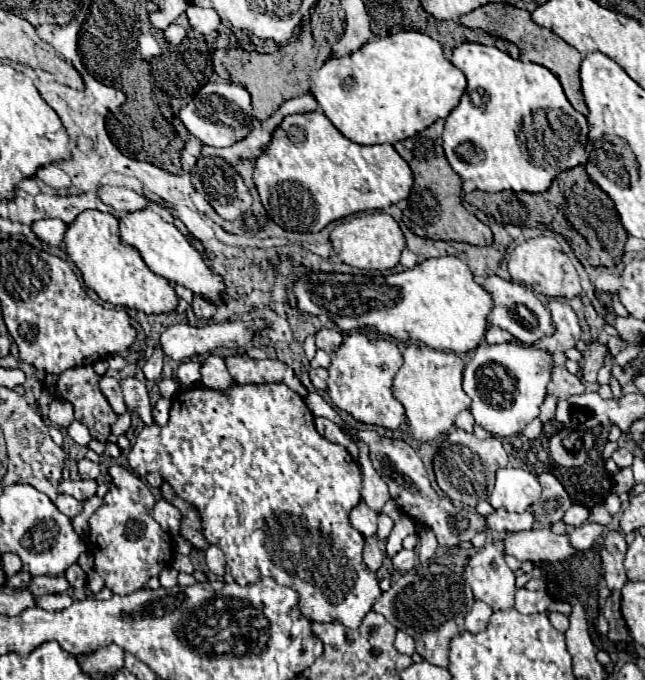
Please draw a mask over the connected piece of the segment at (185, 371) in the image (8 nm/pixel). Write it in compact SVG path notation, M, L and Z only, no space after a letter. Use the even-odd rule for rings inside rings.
M187 359L179 365L177 369L177 379L183 383L183 385L195 385L201 381L201 373L199 373L199 367L201 363L197 359Z

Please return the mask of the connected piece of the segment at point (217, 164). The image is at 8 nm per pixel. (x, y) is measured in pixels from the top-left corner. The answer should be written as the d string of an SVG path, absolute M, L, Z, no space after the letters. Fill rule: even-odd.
M201 157L191 171L191 181L211 207L227 221L235 221L251 207L251 193L241 175L221 157Z

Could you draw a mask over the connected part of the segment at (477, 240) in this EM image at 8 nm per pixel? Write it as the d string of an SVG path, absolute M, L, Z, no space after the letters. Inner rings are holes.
M439 119L425 131L409 139L397 141L393 145L395 151L409 163L415 175L415 185L407 199L411 205L407 205L409 221L405 221L405 225L419 237L443 239L443 241L463 241L471 245L491 245L493 243L491 229L485 223L481 223L475 215L469 215L465 207L461 205L461 177L453 173L442 147L444 124L445 120Z

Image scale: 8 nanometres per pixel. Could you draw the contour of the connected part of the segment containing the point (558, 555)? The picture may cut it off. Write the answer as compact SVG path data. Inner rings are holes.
M529 529L519 533L509 533L505 537L503 553L517 557L519 561L541 562L565 561L575 553L569 543L569 535L555 535L549 529Z

